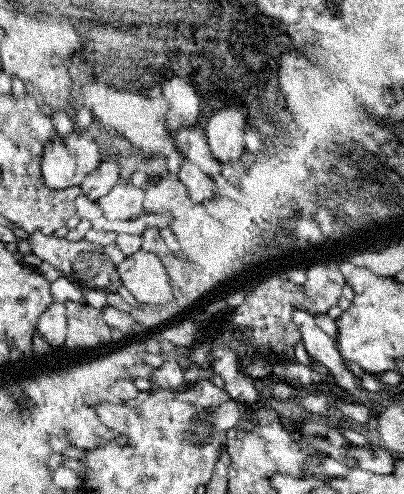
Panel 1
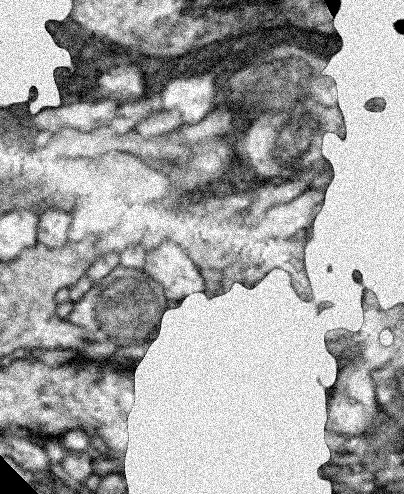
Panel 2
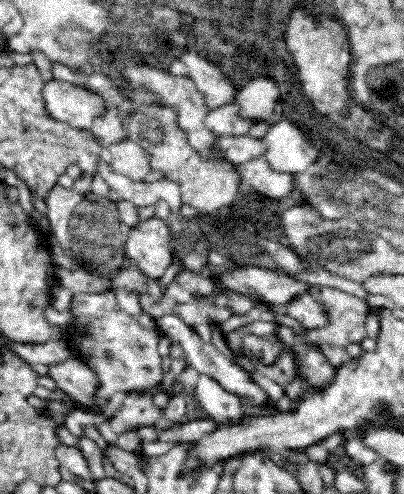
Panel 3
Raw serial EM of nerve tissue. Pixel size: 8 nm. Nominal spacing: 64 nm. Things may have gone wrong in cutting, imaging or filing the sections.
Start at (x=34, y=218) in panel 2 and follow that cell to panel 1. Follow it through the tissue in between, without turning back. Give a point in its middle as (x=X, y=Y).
(x=64, y=164)

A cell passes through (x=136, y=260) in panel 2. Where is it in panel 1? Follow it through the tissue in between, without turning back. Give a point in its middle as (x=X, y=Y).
(x=118, y=256)

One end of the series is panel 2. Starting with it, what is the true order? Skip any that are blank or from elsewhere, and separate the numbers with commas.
2, 3, 1

